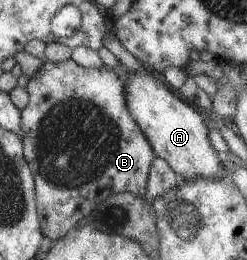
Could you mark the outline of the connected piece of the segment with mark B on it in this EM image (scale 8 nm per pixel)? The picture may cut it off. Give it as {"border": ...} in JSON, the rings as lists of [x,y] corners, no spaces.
{"border":[[[71,59],[43,64],[28,78],[28,103],[21,111],[20,135],[23,154],[36,172],[36,208],[40,208],[40,229],[43,236],[56,241],[67,235],[73,226],[96,204],[110,194],[128,193],[146,197],[147,174],[155,152],[150,142],[132,120],[124,102],[123,82],[110,68],[81,68]]]}

